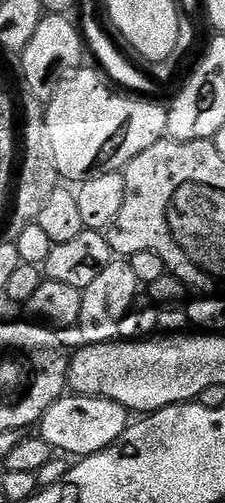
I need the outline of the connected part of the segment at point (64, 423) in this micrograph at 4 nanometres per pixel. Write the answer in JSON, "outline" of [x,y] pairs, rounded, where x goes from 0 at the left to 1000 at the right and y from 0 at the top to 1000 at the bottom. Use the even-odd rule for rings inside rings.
{"outline":[[[307,781],[298,787],[236,795],[213,809],[187,815],[169,837],[182,875],[196,877],[204,885],[236,887],[236,891],[249,893],[240,897],[262,899],[284,907],[316,907],[338,915],[396,911],[436,899],[453,899],[471,891],[489,891],[489,883],[520,879],[542,867],[542,859],[569,853],[573,845],[578,817],[542,803],[524,803],[507,795],[404,791],[378,783],[324,781]]]}

